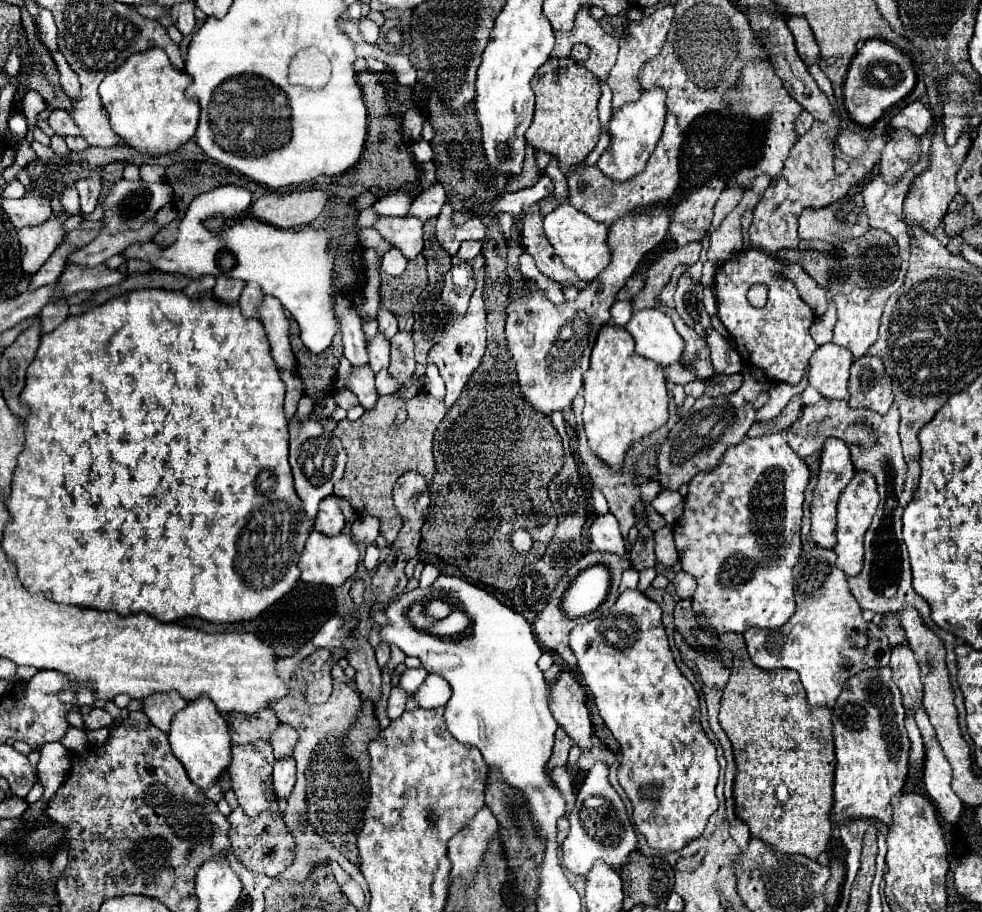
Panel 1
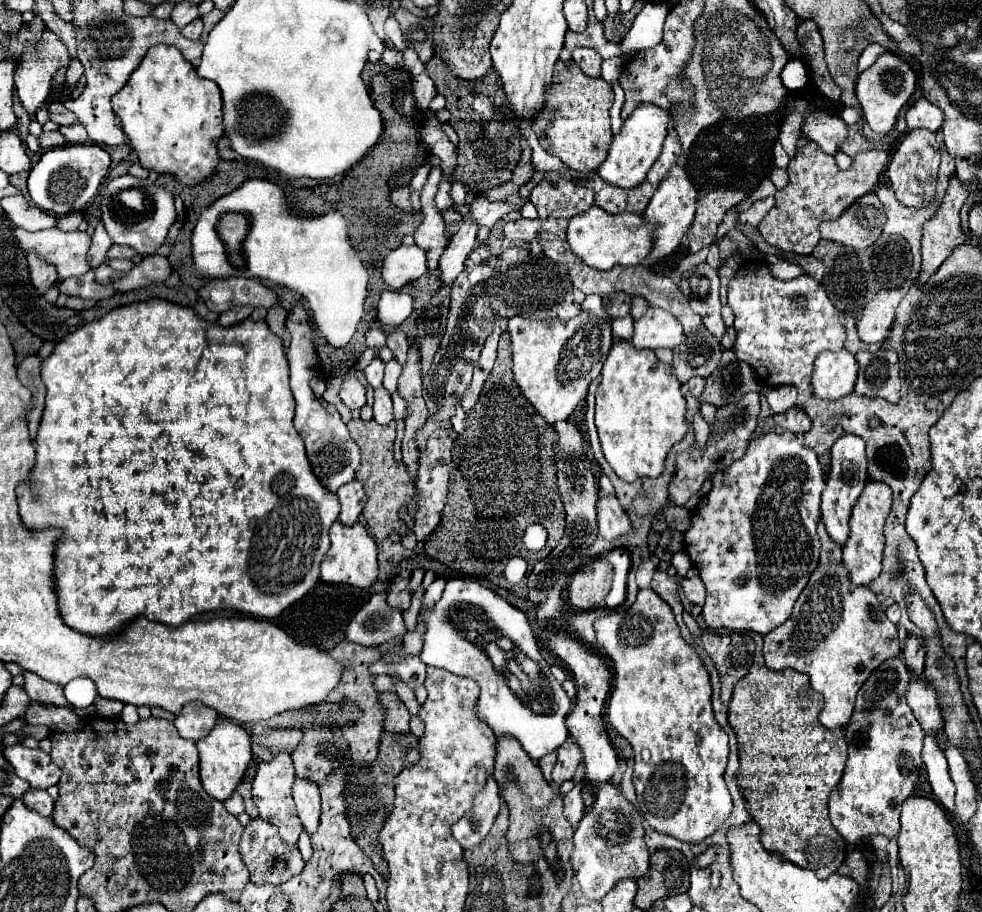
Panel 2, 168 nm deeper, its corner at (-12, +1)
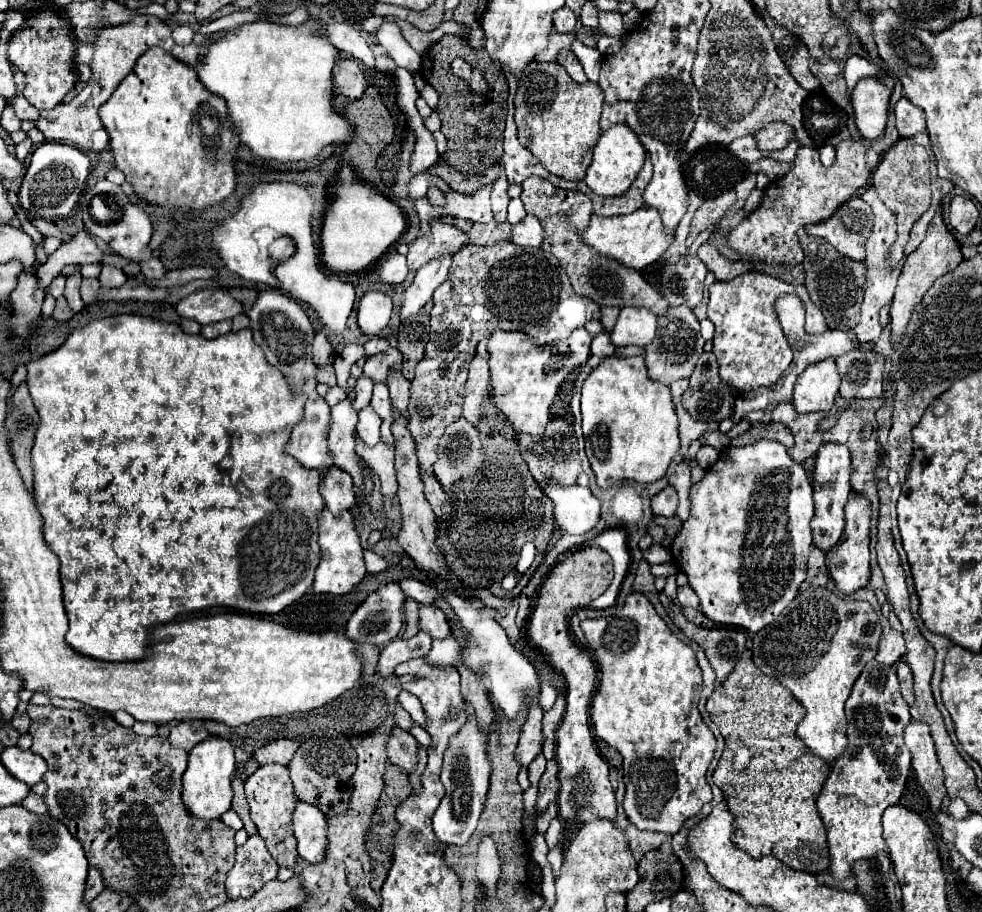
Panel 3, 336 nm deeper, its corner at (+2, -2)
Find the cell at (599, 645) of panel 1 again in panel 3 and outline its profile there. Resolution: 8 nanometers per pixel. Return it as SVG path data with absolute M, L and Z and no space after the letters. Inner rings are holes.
M632 592L626 598L626 604L618 614L584 620L580 626L584 630L592 660L600 670L600 686L592 698L590 710L592 728L624 758L622 770L626 784L626 816L640 830L676 834L682 828L684 820L696 816L700 808L712 800L712 790L706 782L706 770L716 748L716 738L698 712L702 670L696 662L696 654L688 644L672 634L672 630L656 614L648 598L638 592Z

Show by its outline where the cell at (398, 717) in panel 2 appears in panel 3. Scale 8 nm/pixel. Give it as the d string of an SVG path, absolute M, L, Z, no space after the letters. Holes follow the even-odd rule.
M396 728L388 740L388 758L394 766L400 766L400 770L406 770L406 774L414 772L418 764L416 738L410 732Z

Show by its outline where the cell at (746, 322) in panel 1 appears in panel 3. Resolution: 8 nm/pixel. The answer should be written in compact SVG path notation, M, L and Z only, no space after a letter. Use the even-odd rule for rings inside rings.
M748 272L730 282L714 282L708 288L706 316L716 328L712 352L716 354L722 382L736 392L752 392L760 386L772 386L792 362L792 348L774 310L774 302L784 294L796 294L802 300L806 310L806 334L822 334L828 330L824 314L812 304L806 286L792 286L766 274Z

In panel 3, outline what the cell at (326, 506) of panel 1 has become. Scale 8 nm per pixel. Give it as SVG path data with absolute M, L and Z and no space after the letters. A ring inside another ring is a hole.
M336 466L328 468L322 474L320 494L326 502L326 508L338 516L342 510L350 510L354 506L354 492L352 492L352 476L346 470Z

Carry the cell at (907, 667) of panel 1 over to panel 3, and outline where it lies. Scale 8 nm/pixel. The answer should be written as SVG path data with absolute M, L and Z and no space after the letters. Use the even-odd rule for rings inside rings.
M910 720L910 724L904 730L904 740L912 754L912 768L916 772L916 778L928 794L930 808L936 812L942 808L946 786L944 786L944 770L936 758L930 728L924 722Z

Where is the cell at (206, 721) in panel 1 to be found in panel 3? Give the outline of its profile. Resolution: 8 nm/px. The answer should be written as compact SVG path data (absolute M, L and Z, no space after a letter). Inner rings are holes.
M208 736L206 742L194 746L188 758L188 768L182 776L182 800L190 814L204 820L218 820L232 804L230 780L234 774L234 750L232 744L218 736Z

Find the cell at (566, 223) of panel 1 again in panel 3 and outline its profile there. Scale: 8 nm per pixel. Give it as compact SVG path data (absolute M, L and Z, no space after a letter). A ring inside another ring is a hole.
M642 206L640 210L636 210L628 216L612 216L612 218L592 216L590 226L582 234L582 240L588 246L596 248L600 254L614 258L614 260L620 260L628 268L642 270L650 264L654 264L666 252L666 248L674 242L674 232L664 230L662 218L660 218L656 208Z

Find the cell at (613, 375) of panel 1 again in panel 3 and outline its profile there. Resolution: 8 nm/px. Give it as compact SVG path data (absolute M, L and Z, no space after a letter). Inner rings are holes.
M608 356L590 372L582 386L582 430L586 456L602 490L620 480L650 484L664 478L680 450L670 388L648 378L642 356Z

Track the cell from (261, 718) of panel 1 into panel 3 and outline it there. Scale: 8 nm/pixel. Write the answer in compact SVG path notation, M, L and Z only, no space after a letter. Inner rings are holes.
M282 738L282 740L274 740L266 746L262 746L254 758L258 760L258 764L268 764L268 762L276 762L276 764L282 764L282 766L288 766L288 762L292 760L292 756L296 754L298 750L298 742L296 740L288 740L288 738Z

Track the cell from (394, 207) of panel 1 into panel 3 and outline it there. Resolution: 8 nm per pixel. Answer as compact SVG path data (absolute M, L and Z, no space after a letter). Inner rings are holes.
M426 128L414 130L416 132L416 146L410 158L410 170L414 174L418 172L426 172L430 166L434 166L438 162L438 152L436 152L436 142L432 132L428 132Z

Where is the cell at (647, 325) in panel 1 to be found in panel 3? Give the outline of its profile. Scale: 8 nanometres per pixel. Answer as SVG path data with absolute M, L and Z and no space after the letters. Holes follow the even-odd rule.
M622 306L616 326L610 332L610 340L614 346L646 346L656 336L656 314L648 308L638 306Z

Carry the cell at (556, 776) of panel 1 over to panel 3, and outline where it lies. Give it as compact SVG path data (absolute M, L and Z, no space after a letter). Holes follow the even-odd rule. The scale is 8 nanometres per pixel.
M538 754L536 760L528 766L528 780L530 780L532 786L538 786L540 776L544 774L544 766L546 766L546 758L544 758L544 754Z

